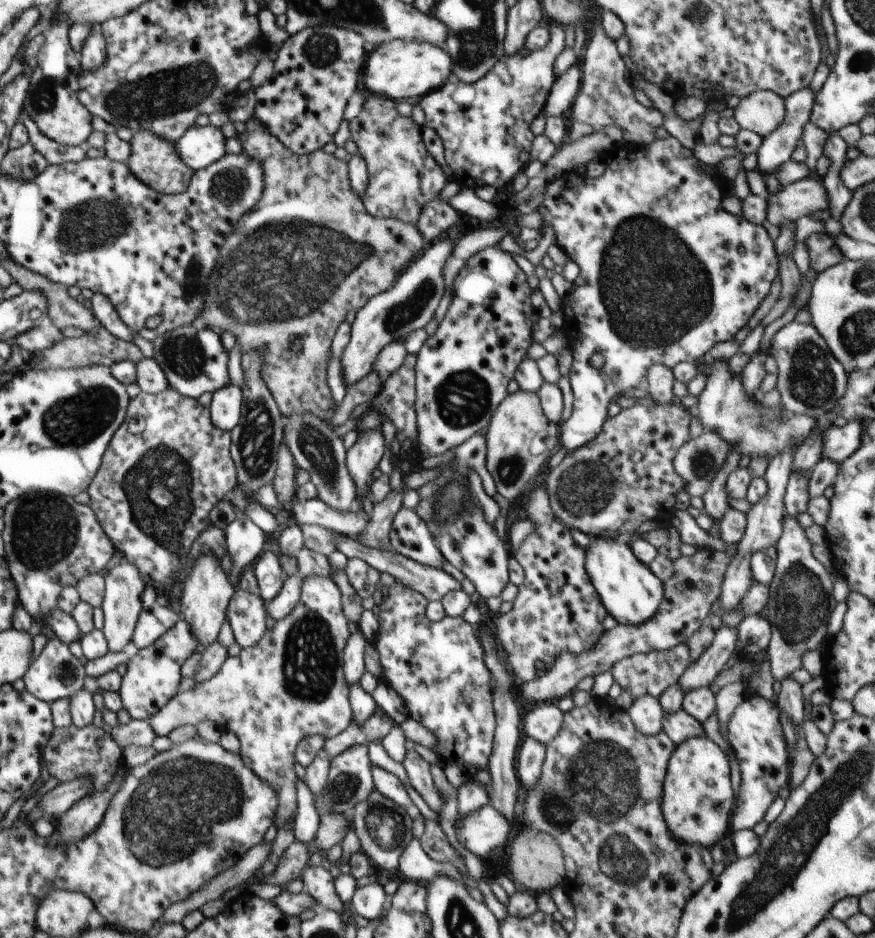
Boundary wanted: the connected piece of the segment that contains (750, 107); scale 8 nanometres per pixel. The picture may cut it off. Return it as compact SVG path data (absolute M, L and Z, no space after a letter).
M769 90L754 91L740 99L733 117L742 129L767 137L784 122L785 99Z

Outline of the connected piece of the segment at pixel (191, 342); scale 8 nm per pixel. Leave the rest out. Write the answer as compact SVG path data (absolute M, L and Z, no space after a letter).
M185 325L152 341L154 359L160 362L162 370L170 383L184 396L194 400L204 392L220 391L231 384L229 375L229 352L224 349L220 336L212 328L203 325Z

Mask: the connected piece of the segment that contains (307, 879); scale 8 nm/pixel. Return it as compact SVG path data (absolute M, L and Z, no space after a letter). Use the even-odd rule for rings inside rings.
M306 865L298 878L303 882L303 888L318 905L339 913L344 910L344 903L335 891L334 870L324 869L322 865Z

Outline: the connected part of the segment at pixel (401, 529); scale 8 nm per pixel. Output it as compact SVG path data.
M402 506L395 514L389 542L394 551L414 562L437 569L442 569L447 562L428 525L415 509Z

